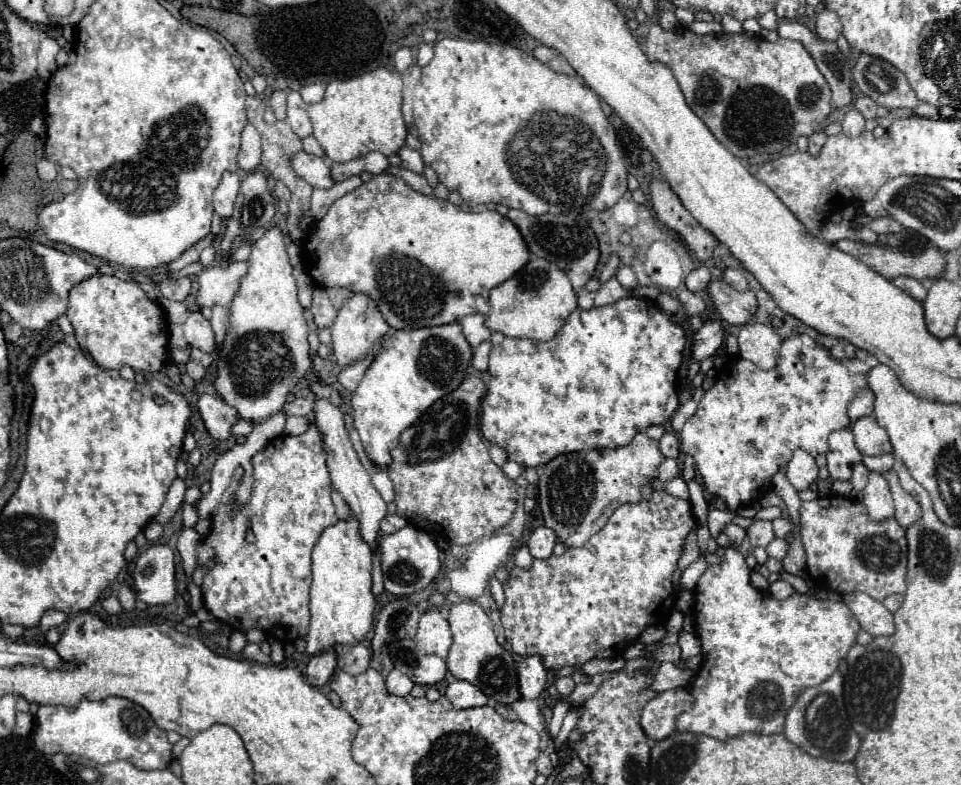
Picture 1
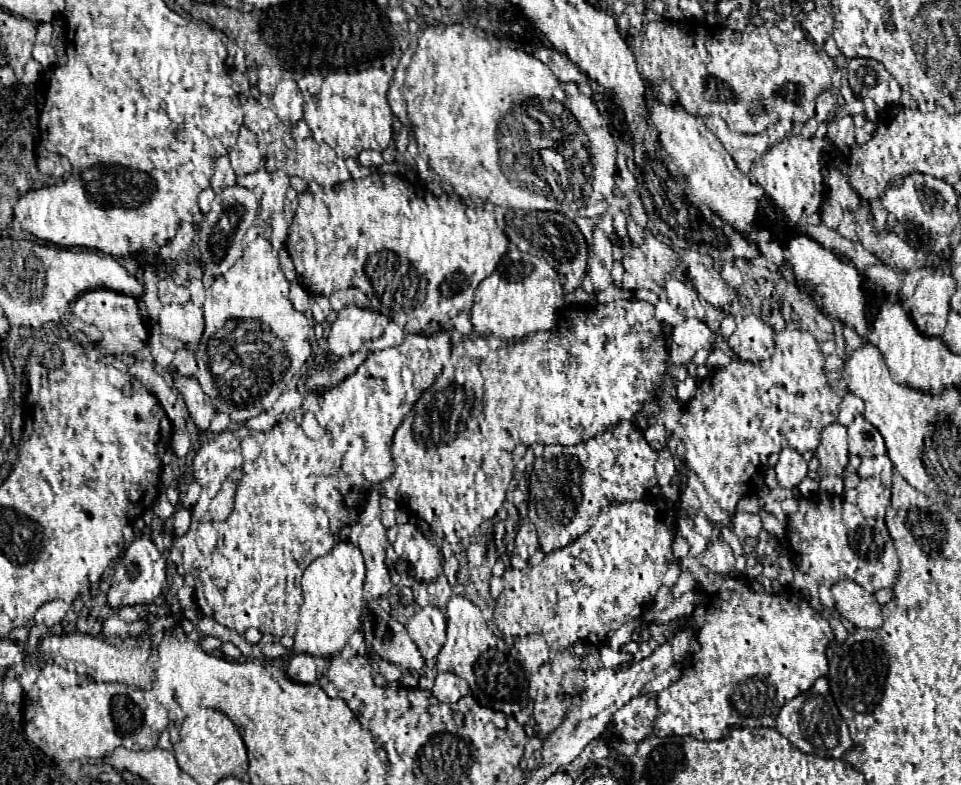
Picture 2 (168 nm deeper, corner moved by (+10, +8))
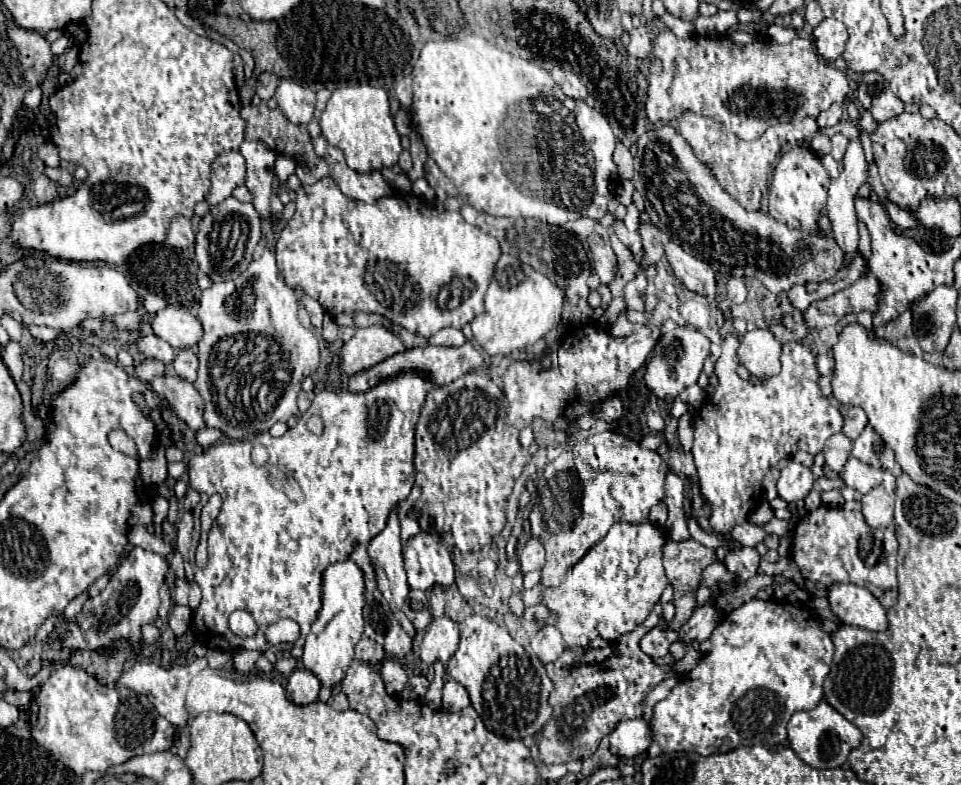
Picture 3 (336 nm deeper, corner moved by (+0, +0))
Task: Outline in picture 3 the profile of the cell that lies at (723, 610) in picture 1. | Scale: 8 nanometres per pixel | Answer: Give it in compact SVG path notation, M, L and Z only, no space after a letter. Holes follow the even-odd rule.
M751 600L751 602L735 608L733 612L729 612L719 622L719 626L713 630L709 640L713 644L713 650L701 658L697 668L693 668L689 674L683 676L683 680L679 680L679 684L671 690L671 694L665 700L655 704L653 720L651 720L651 726L655 730L655 742L651 742L651 746L647 750L649 756L659 756L665 752L679 752L679 750L691 750L701 756L709 756L715 752L729 752L729 750L735 750L739 746L749 746L749 744L787 744L785 726L787 726L791 714L795 714L799 710L811 710L823 698L823 682L825 682L825 678L831 670L831 662L833 662L833 640L825 630L821 630L819 620L813 616L813 612L809 608L793 606L793 604L779 604L773 600Z

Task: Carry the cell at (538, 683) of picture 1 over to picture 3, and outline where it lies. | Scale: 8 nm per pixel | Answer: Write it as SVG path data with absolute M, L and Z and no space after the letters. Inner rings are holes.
M545 626L543 630L539 630L533 638L531 638L531 648L537 654L537 658L543 664L551 664L555 662L561 654L563 654L563 640L559 630L555 630L553 626Z

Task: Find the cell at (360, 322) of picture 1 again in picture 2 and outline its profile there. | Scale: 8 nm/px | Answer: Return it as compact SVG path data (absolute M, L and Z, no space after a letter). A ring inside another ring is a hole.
M345 306L331 324L327 336L329 350L335 356L349 356L351 352L357 352L367 340L379 338L383 334L383 322L385 316L379 312Z

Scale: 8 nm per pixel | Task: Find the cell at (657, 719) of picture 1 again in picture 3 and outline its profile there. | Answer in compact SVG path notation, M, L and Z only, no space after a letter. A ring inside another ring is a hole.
M645 718L623 720L609 734L609 748L615 756L633 758L637 754L647 752L651 740L653 740L653 730Z

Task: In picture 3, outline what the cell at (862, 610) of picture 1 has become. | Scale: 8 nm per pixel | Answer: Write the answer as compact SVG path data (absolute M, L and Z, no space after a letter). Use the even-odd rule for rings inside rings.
M835 584L829 588L831 610L849 626L885 632L889 628L885 608L879 600L861 586L855 584Z

